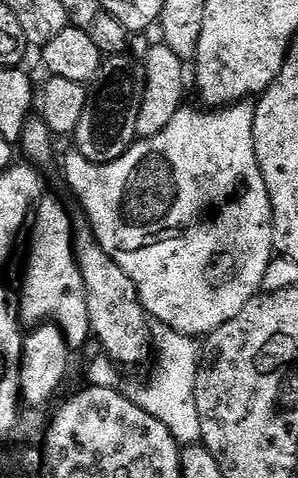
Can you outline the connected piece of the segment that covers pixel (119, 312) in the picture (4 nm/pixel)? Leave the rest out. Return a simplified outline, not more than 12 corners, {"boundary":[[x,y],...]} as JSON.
{"boundary":[[92,228],[74,229],[91,336],[117,366],[153,356],[150,318]]}

